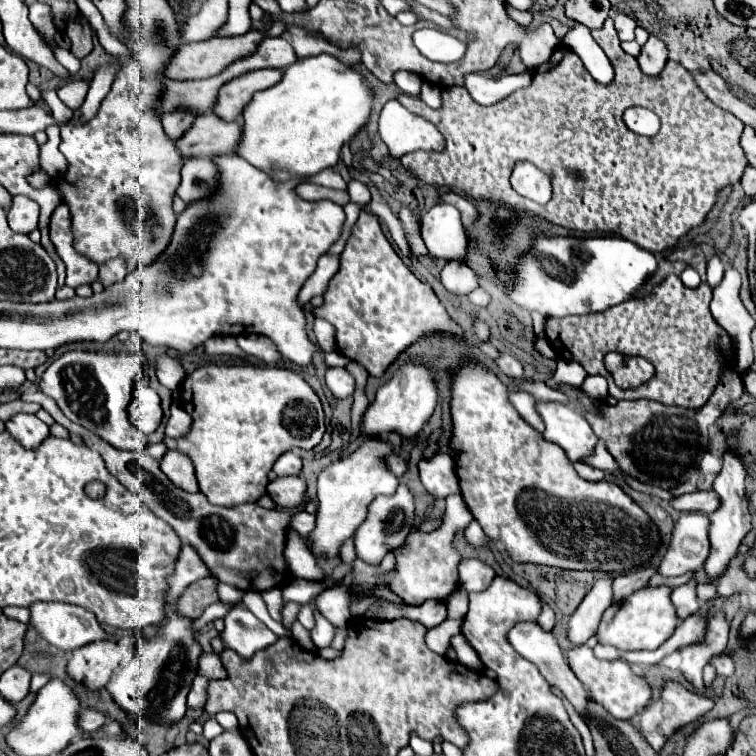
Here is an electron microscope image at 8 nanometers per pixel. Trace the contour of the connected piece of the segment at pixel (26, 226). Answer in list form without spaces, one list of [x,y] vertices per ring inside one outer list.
[[[14,196],[12,208],[8,212],[8,224],[18,234],[30,234],[38,228],[40,206],[28,196]]]

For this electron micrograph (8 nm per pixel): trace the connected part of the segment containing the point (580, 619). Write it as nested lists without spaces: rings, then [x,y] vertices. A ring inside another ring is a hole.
[[[600,578],[594,582],[592,590],[586,594],[578,610],[570,616],[568,638],[572,644],[584,644],[592,634],[596,634],[604,610],[612,604],[612,578]]]

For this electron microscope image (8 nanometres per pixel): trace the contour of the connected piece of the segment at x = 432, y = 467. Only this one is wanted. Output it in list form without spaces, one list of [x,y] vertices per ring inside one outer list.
[[[440,452],[430,460],[422,460],[420,478],[422,478],[424,488],[434,498],[446,498],[450,494],[460,492],[458,476],[456,476],[456,462],[446,452]]]

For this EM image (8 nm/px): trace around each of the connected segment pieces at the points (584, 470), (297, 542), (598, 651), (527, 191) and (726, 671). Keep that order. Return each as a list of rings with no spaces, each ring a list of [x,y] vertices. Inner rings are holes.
[[[574,462],[574,468],[576,468],[576,472],[578,472],[578,474],[582,476],[582,478],[586,478],[586,480],[590,480],[590,482],[598,482],[598,480],[606,478],[606,472],[598,470],[598,468],[590,466],[590,464],[582,464],[582,462]]]
[[[290,532],[288,544],[286,544],[286,562],[288,562],[292,576],[300,576],[310,582],[326,580],[326,572],[318,566],[316,558],[306,550],[304,540],[298,532]]]
[[[598,643],[593,648],[593,652],[597,658],[604,659],[604,660],[620,660],[620,659],[622,659],[620,651],[612,646],[601,645]]]
[[[516,162],[512,176],[510,176],[510,182],[518,194],[537,203],[546,204],[551,199],[550,176],[544,174],[542,170],[538,170],[530,162]]]
[[[720,654],[720,656],[716,656],[716,660],[712,660],[712,664],[714,664],[718,676],[732,676],[732,672],[734,672],[734,662],[730,656]]]

